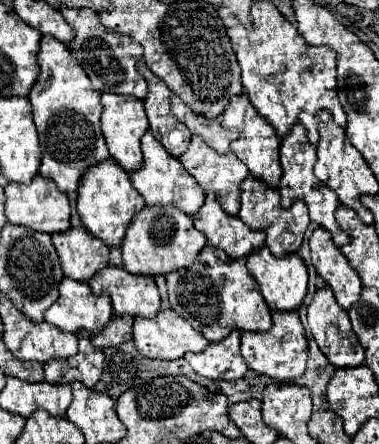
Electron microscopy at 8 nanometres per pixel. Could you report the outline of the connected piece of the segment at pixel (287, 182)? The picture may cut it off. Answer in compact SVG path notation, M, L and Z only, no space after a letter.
M293 126L289 130L289 134L283 138L283 144L281 144L281 166L283 166L283 176L281 176L281 182L279 182L279 192L281 192L281 206L287 209L291 206L295 198L301 198L307 202L309 206L309 216L311 220L329 230L333 236L341 230L337 226L337 220L335 220L335 210L339 206L339 200L337 200L337 194L333 190L329 190L323 182L319 182L313 174L313 164L317 160L317 150L315 146L309 142L307 134L305 134L305 128L303 126Z

